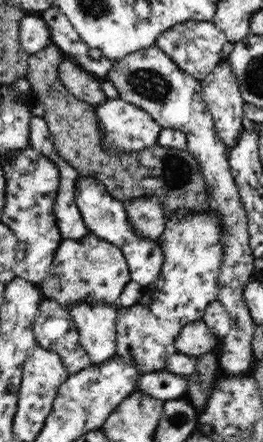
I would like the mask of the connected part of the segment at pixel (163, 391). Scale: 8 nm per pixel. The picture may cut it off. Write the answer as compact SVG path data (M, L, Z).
M164 369L142 374L135 390L166 402L184 398L187 385L186 375L176 375Z

